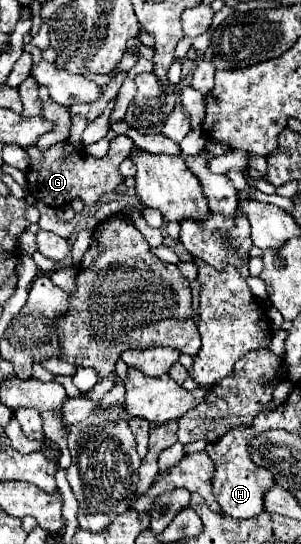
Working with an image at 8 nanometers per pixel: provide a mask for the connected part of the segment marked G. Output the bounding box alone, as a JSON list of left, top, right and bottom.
[25,136,133,208]

